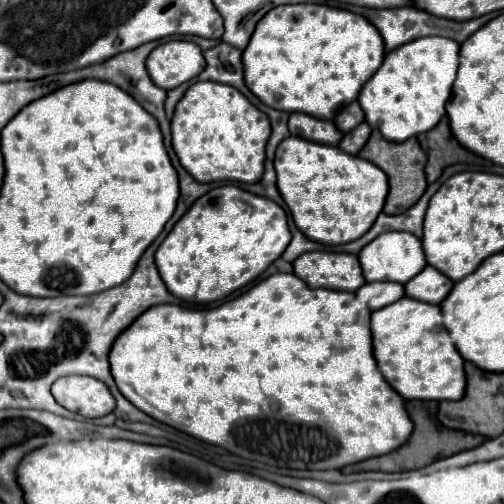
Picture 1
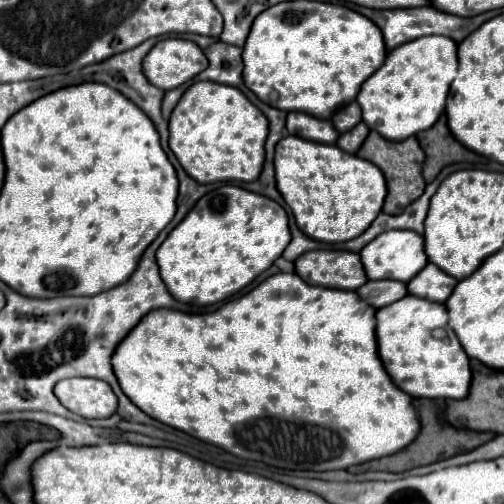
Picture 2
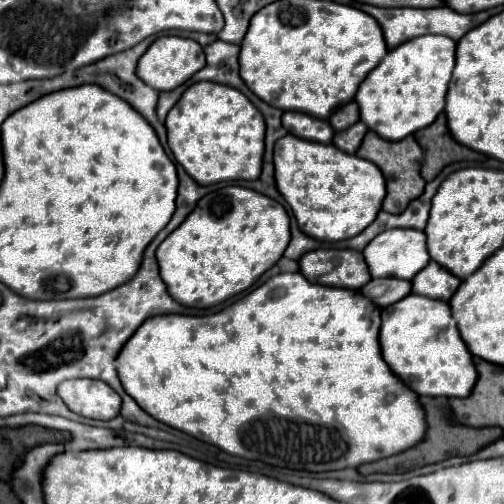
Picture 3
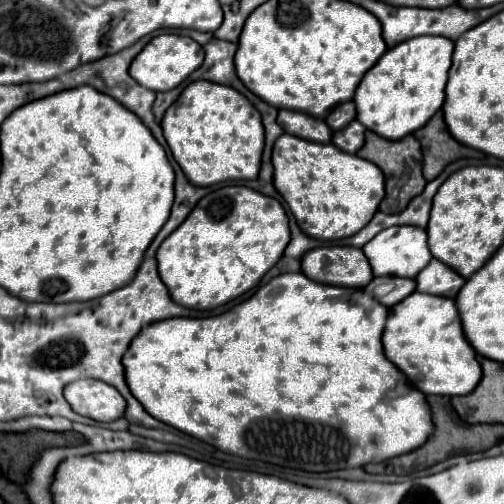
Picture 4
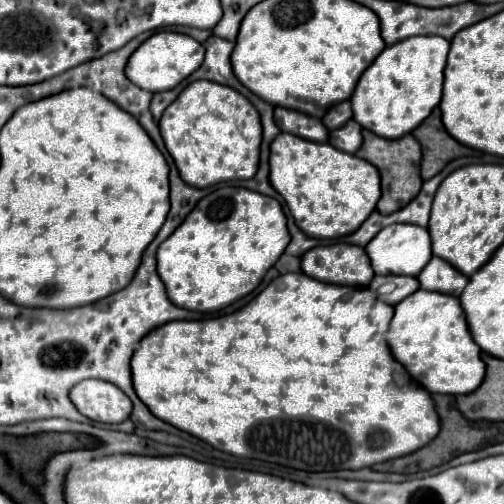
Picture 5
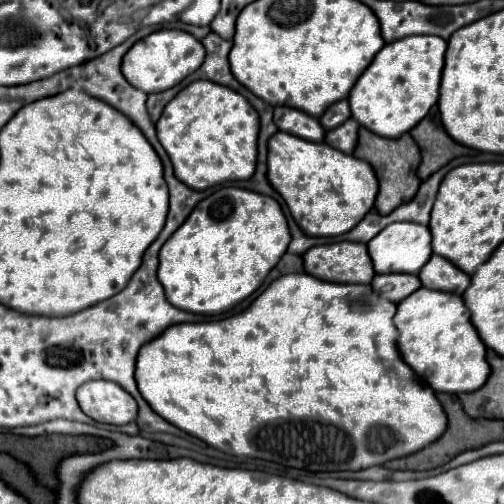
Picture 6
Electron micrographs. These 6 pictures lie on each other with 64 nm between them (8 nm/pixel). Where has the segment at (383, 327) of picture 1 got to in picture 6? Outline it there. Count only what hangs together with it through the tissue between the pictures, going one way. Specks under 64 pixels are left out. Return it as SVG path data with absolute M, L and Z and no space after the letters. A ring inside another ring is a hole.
M420 288L398 304L394 326L398 330L396 346L402 360L434 392L474 392L486 382L490 374L486 348L478 338L476 328L470 322L470 312L460 296Z

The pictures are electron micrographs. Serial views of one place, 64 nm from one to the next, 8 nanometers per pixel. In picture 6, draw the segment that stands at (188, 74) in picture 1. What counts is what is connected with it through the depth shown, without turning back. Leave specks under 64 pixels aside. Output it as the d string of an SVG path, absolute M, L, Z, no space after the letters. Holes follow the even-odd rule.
M158 30L150 36L138 40L124 56L122 72L124 78L134 86L150 92L164 92L176 84L180 84L188 74L198 70L204 62L204 46L192 34L182 30Z

